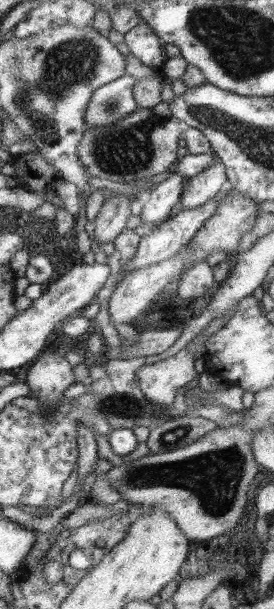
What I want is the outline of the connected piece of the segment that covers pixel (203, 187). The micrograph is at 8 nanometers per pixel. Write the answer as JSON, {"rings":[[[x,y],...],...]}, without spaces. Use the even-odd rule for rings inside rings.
{"rings":[[[213,153],[213,155],[215,155],[215,162],[211,166],[185,180],[184,190],[180,197],[184,209],[201,207],[210,199],[233,190],[232,184],[227,179],[225,166],[221,164],[217,154]]]}

